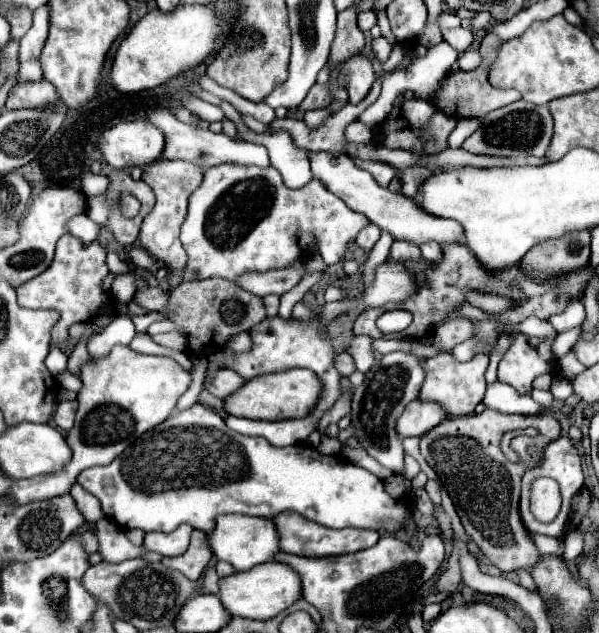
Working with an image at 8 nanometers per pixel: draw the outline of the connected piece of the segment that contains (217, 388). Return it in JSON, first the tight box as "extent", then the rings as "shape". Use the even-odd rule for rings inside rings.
{"extent":[205,369,245,399],"shape":[[[221,369],[215,373],[211,385],[205,389],[219,399],[227,399],[229,395],[233,395],[243,385],[245,385],[245,379],[241,375],[237,375],[233,369]]]}

